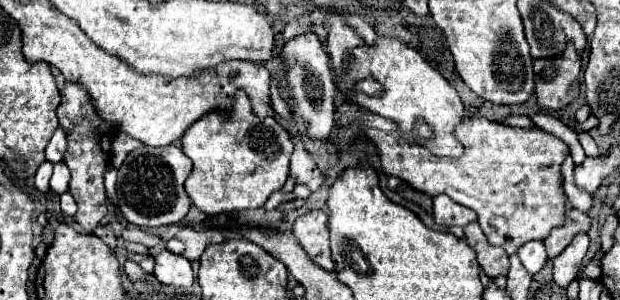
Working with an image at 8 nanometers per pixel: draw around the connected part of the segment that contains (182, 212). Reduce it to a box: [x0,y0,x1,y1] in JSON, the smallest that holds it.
[116,144,192,228]

